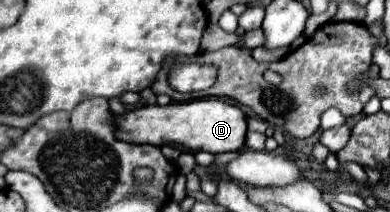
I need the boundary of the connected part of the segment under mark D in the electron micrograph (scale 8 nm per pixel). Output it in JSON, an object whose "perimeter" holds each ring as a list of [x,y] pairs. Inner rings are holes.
{"perimeter":[[[209,97],[209,99],[199,99],[199,101],[187,101],[187,103],[169,103],[165,107],[147,105],[147,107],[129,111],[125,115],[119,115],[117,117],[117,137],[127,143],[151,144],[157,145],[157,147],[171,145],[181,151],[206,151],[213,154],[237,152],[245,145],[247,121],[245,121],[245,111],[241,107]]]}

